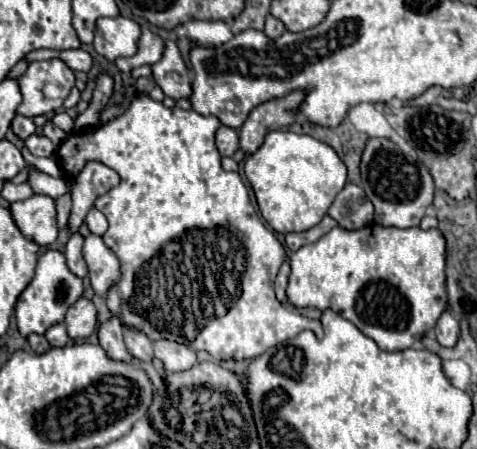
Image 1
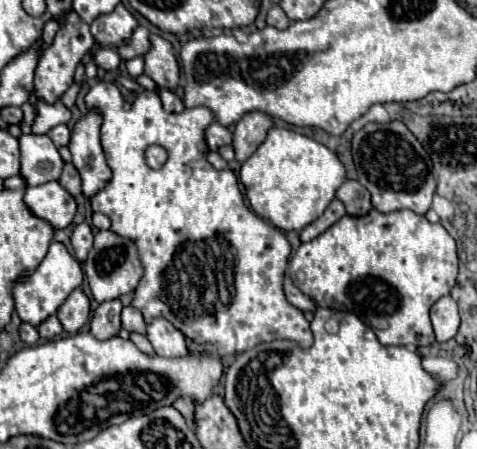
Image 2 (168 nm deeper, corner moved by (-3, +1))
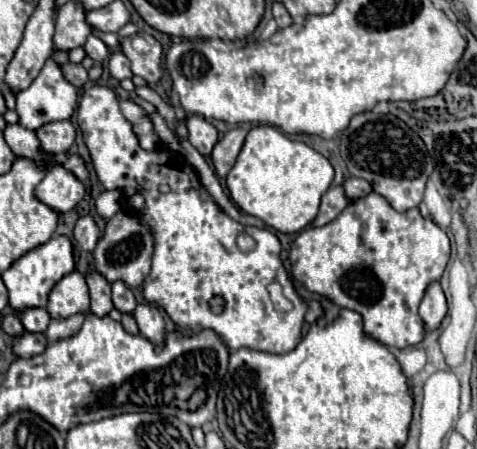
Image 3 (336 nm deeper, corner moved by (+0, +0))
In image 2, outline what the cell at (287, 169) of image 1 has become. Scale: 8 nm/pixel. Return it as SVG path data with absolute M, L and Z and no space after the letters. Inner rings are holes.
M273 126L267 132L267 138L263 140L263 144L243 162L239 172L239 182L245 186L249 208L261 218L271 220L273 226L281 228L283 232L289 232L289 230L303 230L307 224L311 224L315 218L323 214L323 210L335 198L337 188L345 182L345 168L339 162L337 154L331 152L327 146L315 142L313 138L297 134L293 130Z

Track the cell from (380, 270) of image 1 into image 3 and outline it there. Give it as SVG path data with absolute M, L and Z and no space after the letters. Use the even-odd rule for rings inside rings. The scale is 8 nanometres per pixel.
M376 193L350 203L332 223L304 229L290 249L292 275L296 281L300 281L310 293L318 293L340 307L360 313L366 335L396 349L418 345L424 339L424 323L418 315L418 305L428 285L442 279L448 259L450 239L432 219L424 219L418 209L400 213Z

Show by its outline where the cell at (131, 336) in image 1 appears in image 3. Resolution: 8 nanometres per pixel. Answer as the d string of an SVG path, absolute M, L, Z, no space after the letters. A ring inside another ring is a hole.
M116 281L116 283L112 285L112 301L114 301L114 307L116 307L120 313L132 315L134 309L136 309L136 299L134 299L132 291L130 291L124 283L120 283L120 281Z

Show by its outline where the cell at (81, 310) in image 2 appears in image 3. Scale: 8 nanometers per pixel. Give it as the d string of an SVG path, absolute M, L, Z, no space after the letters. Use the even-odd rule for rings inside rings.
M72 271L72 275L66 275L50 293L46 311L52 315L52 319L68 319L76 313L88 313L90 311L90 297L88 297L88 285L86 279Z

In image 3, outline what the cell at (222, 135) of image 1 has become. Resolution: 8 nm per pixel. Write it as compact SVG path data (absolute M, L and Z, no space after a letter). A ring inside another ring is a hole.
M192 115L192 117L186 121L186 125L188 125L188 141L190 141L204 157L208 157L208 155L212 153L212 147L214 147L216 141L218 141L218 129L216 129L210 121L206 121L204 117L200 117L200 115Z

